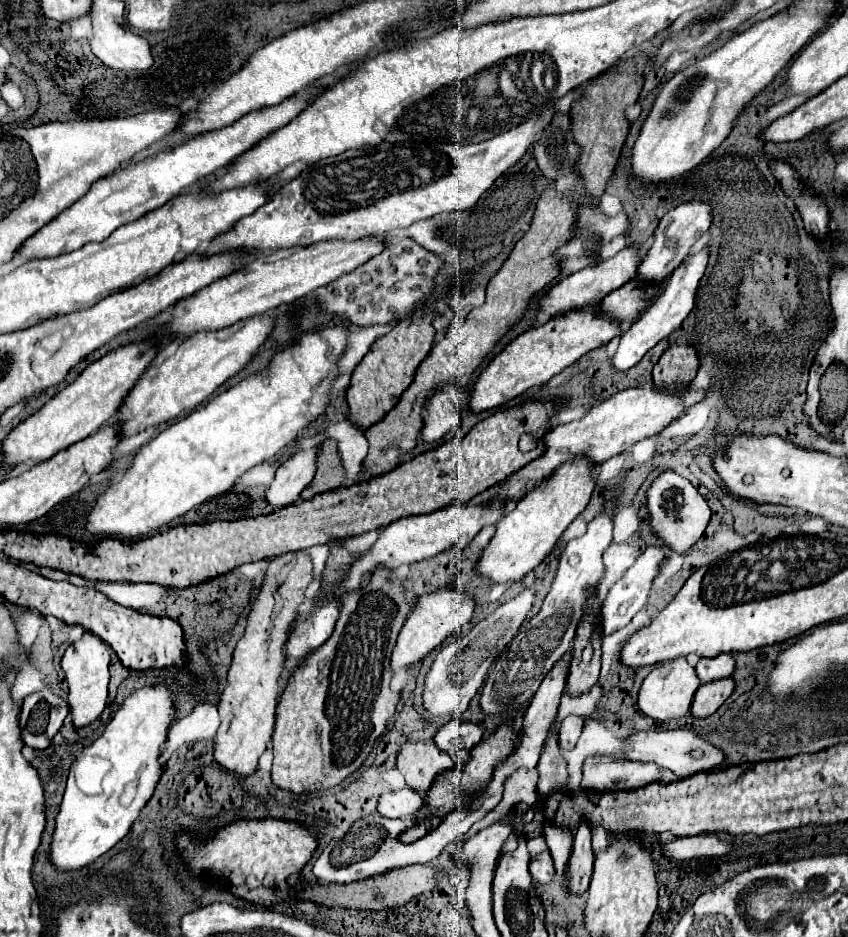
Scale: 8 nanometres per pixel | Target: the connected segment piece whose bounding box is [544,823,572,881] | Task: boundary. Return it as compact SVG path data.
M544 823L544 837L554 859L556 875L564 881L564 869L572 851L572 833L568 829L560 829L560 827L552 827L550 823Z

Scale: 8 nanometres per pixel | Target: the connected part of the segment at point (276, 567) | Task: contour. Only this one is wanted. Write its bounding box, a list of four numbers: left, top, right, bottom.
[214,553,312,777]

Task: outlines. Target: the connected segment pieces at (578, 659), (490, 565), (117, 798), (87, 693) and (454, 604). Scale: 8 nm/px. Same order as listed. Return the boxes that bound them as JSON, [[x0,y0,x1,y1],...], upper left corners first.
[[566,619,600,697],[476,459,594,585],[50,685,172,871],[62,633,110,729],[390,589,474,673]]

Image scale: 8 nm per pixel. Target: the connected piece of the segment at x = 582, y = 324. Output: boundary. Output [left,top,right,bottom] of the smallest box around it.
[468,309,620,413]

